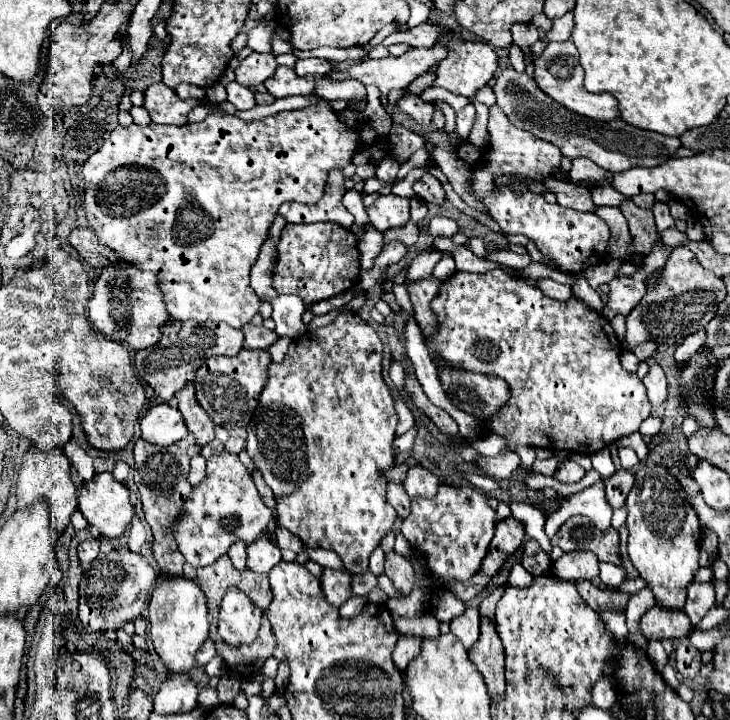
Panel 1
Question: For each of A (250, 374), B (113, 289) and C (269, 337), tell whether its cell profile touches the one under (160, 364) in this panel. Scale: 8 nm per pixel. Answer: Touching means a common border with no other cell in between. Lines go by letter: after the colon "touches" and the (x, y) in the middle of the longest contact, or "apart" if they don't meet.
A: touches (209, 357)
B: touches (158, 340)
C: touches (243, 337)

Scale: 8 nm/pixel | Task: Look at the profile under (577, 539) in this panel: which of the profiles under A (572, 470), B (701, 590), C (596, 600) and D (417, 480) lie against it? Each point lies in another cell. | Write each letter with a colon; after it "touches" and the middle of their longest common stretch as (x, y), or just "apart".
A: apart
B: apart
C: apart
D: apart

